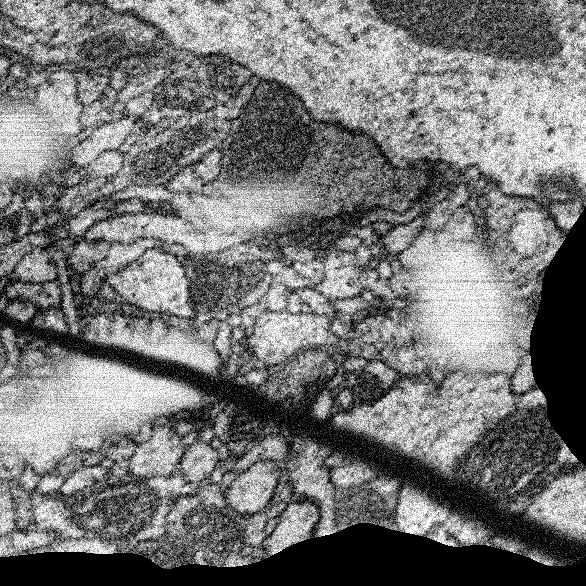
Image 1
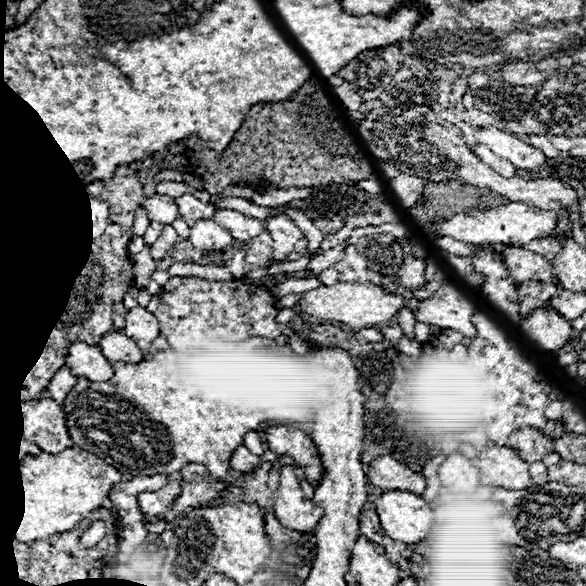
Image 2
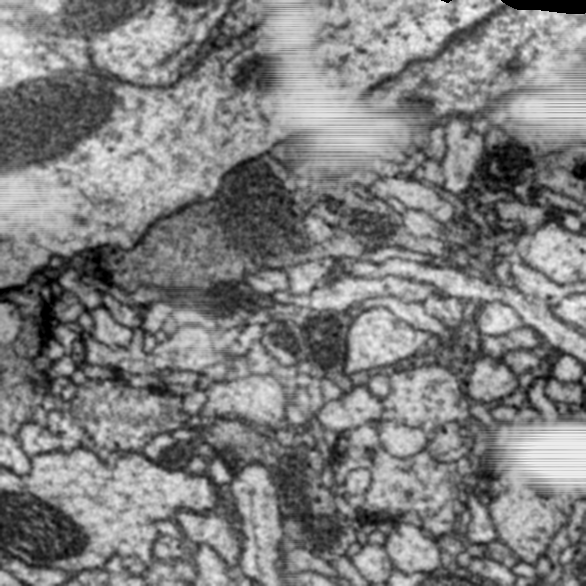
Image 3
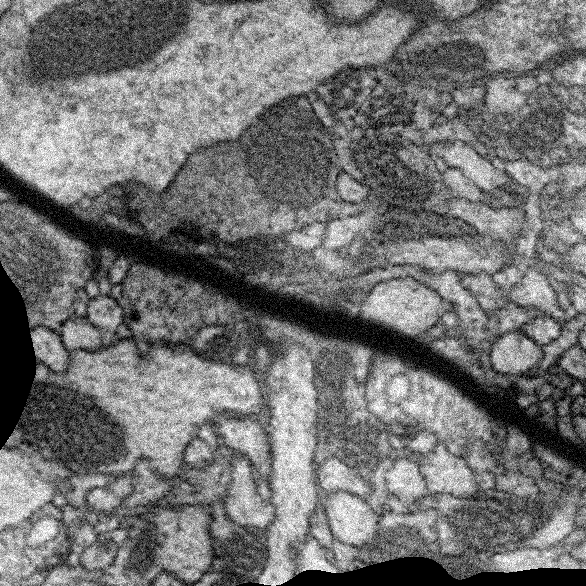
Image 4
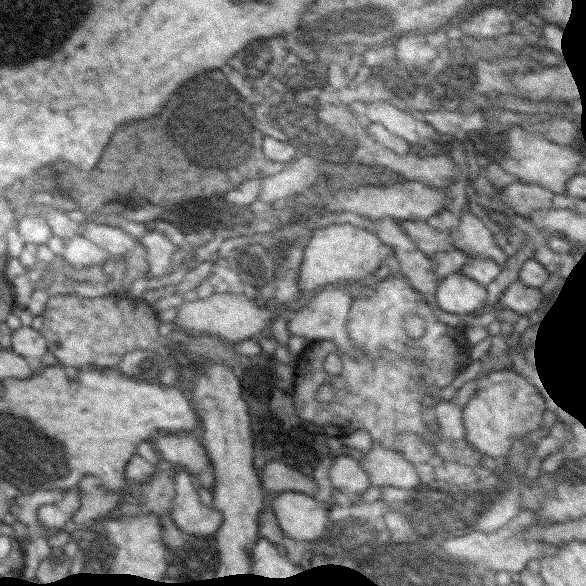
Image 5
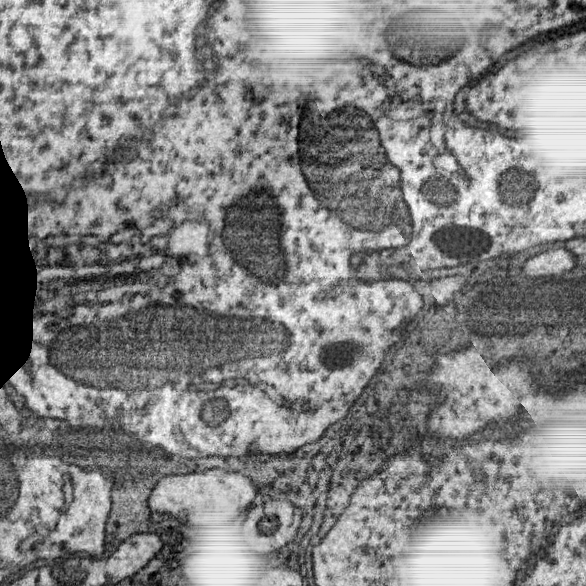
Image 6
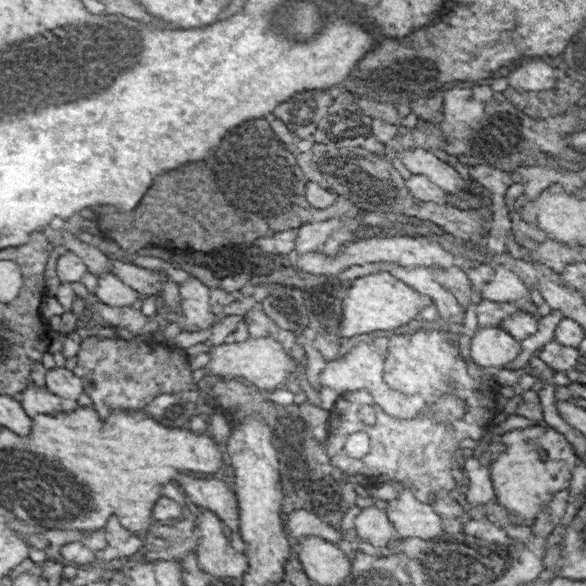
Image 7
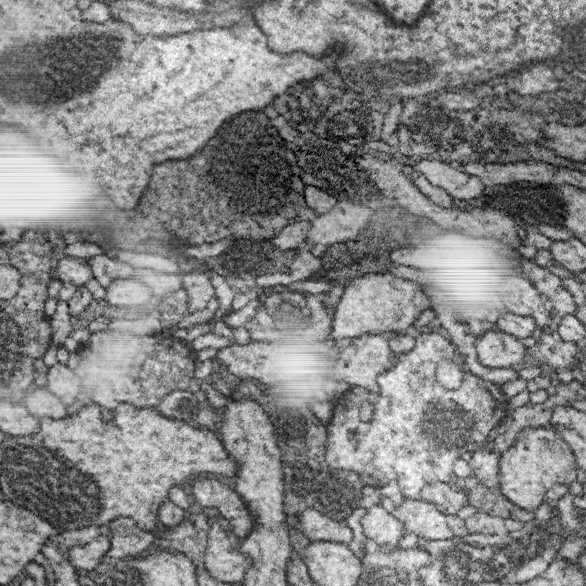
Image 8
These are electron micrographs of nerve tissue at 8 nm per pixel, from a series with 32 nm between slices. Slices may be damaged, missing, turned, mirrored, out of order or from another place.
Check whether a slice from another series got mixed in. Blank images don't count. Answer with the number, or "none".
6

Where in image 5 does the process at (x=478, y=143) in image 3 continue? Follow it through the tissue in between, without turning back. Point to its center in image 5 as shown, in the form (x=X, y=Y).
(x=408, y=51)

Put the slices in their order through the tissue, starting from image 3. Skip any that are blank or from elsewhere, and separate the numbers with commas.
3, 1, 7, 4, 5, 2, 8

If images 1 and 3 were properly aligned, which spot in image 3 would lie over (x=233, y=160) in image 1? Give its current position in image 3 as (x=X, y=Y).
(x=293, y=227)

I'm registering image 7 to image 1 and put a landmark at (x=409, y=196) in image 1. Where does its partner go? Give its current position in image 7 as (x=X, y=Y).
(x=120, y=237)

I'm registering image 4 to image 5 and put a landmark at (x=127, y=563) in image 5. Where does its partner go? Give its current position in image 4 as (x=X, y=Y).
(x=175, y=553)

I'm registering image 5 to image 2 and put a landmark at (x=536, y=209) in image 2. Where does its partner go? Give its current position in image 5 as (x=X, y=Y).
(x=432, y=186)

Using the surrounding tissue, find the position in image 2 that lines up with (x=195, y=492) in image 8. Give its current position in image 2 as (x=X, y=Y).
(x=271, y=439)

